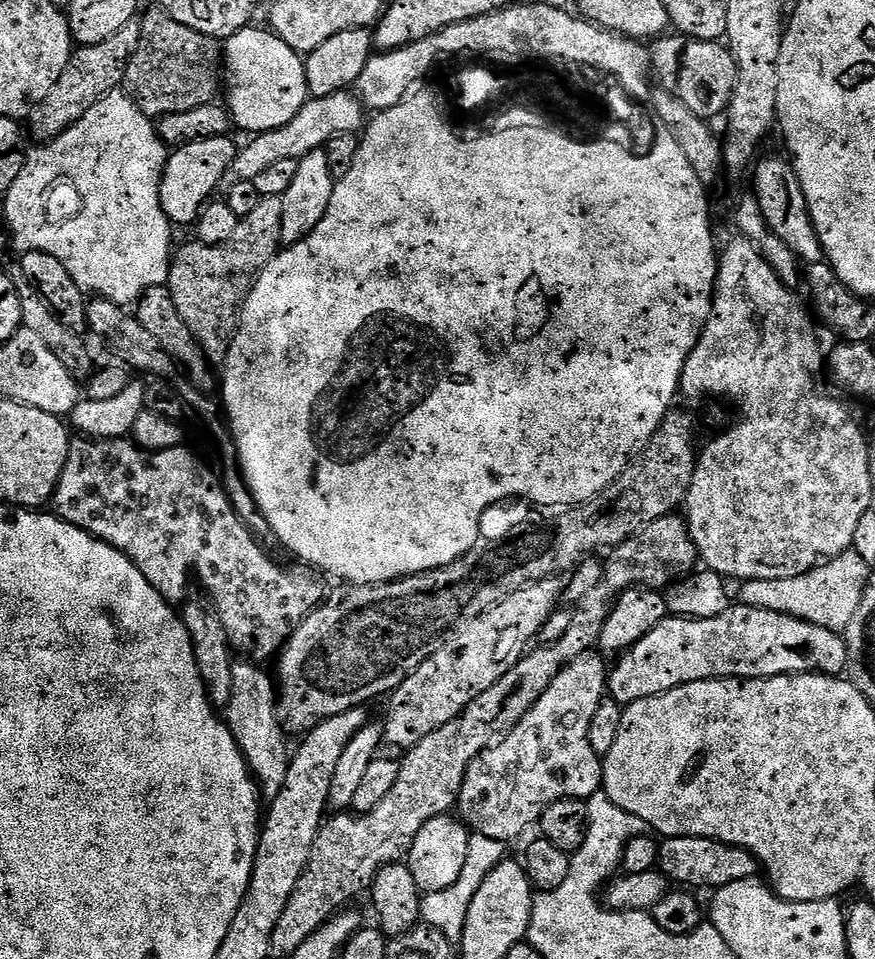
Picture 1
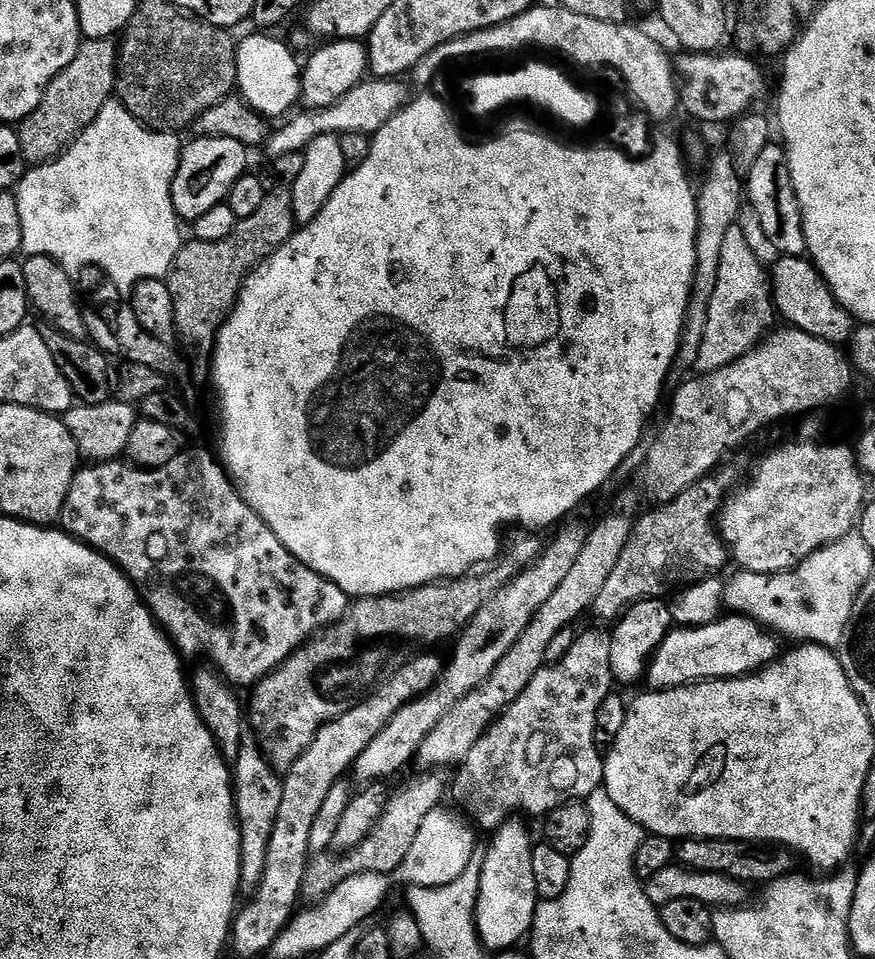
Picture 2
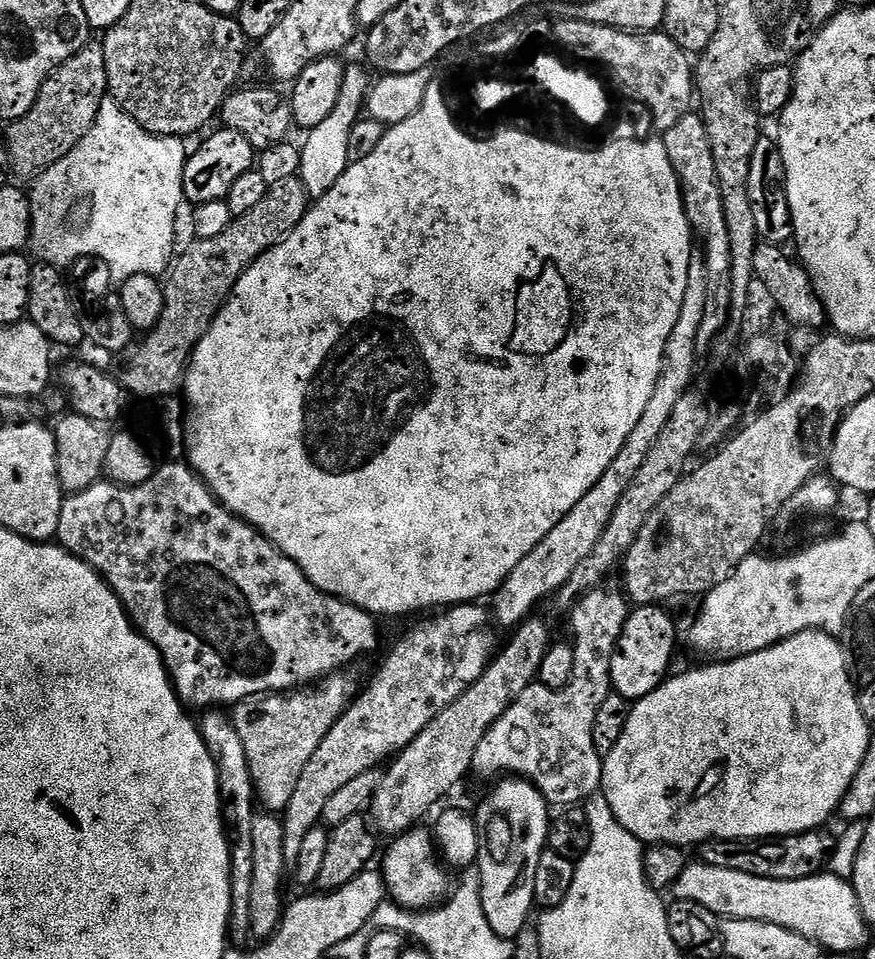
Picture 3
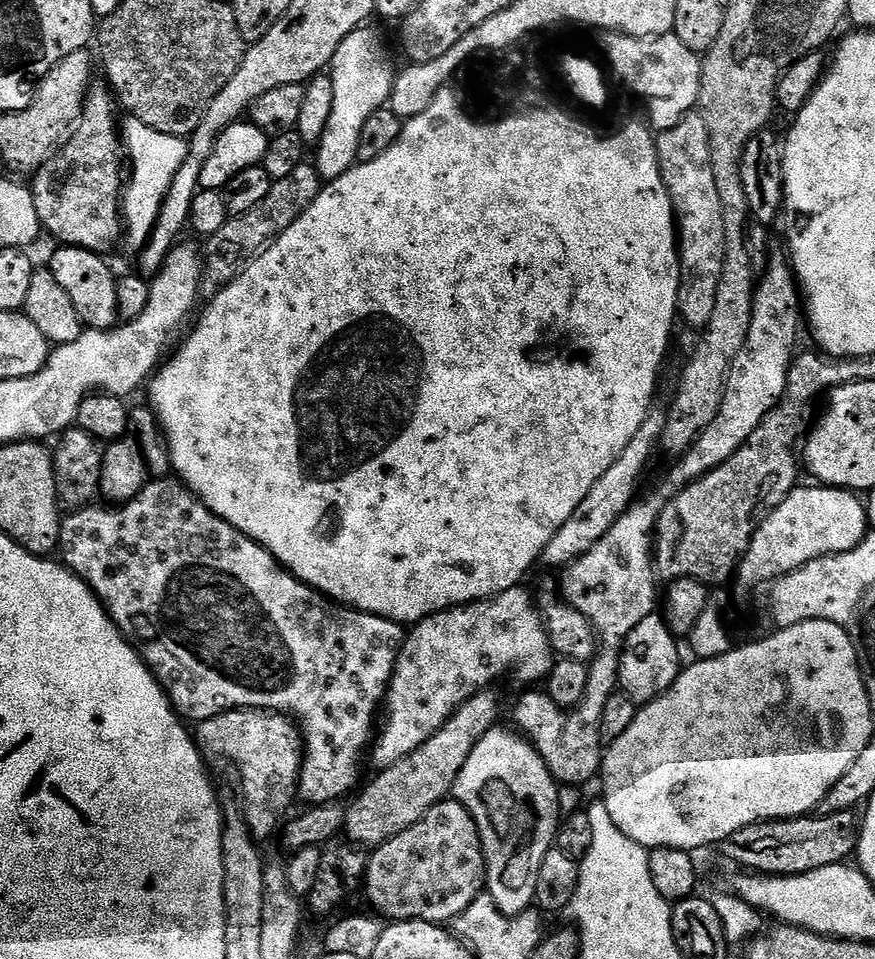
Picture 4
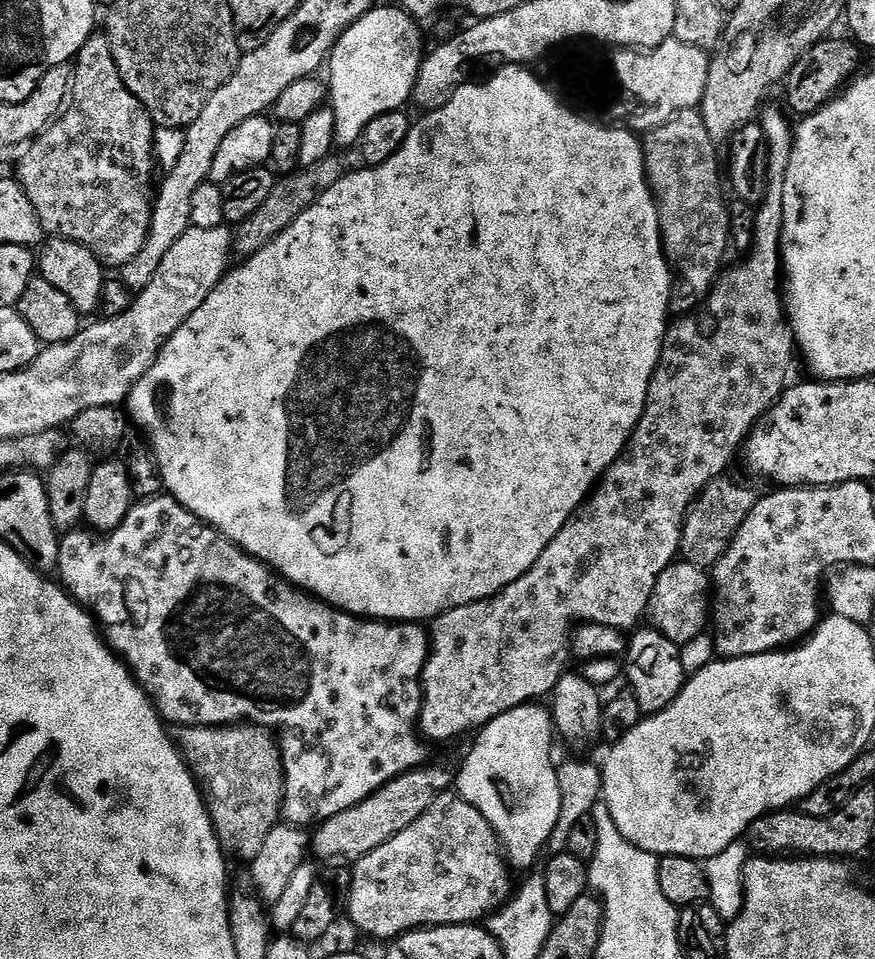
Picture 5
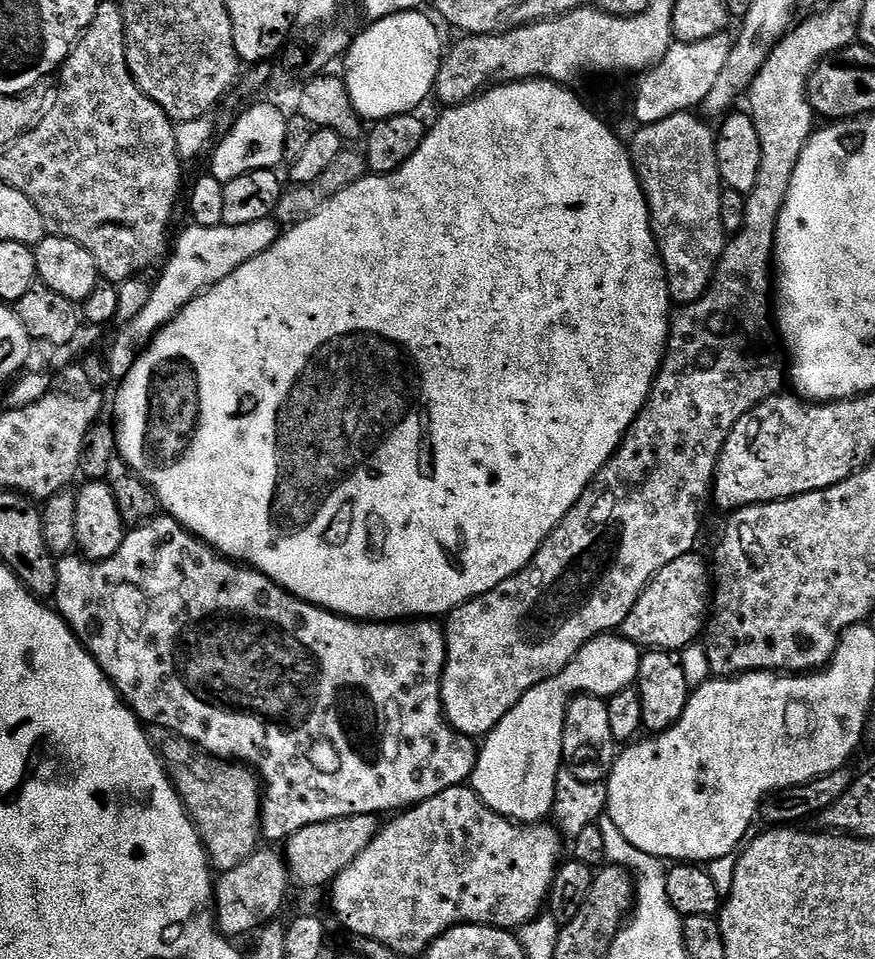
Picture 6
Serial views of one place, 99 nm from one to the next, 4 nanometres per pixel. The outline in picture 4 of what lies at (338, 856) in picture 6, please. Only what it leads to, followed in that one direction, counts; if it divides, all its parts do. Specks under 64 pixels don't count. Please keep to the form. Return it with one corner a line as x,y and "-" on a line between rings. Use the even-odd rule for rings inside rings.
496,690
479,692
462,702
456,713
431,738
422,742
414,754
377,771
376,777
359,789
360,797
345,811
343,835
357,846
379,846
402,834
402,830
410,830
410,826
420,821
431,808
449,799
462,766
466,766
466,758
470,758
476,743
491,728
497,727
499,716
500,696

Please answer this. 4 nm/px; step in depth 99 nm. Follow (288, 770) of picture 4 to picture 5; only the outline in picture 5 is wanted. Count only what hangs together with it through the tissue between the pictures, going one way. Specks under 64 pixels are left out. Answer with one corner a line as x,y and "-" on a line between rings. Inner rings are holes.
241,722
214,728
177,724
170,735
192,777
200,785
200,794
208,806
208,817
212,820
216,837
220,839
221,848
225,853
232,855
233,852
244,862
258,858
270,830
281,823
284,806
284,763
280,760
280,749
273,733

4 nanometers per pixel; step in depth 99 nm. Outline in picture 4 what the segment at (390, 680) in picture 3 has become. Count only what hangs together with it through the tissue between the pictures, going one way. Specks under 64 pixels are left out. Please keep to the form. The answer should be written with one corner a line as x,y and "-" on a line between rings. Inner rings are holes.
517,586
506,590
497,596
491,596
489,600
475,600
472,604
459,604
456,608
450,608
447,612
439,612
433,616
427,616
419,624
415,625
405,635
404,645
400,648
400,656
396,659
396,669
392,675
392,680
388,684
388,694
386,697
386,712
388,708
388,717
383,717
382,727
379,729
378,735
375,737
374,743
370,748
370,764
372,760
373,769
383,770
394,766
394,762
402,762
402,758
406,758
410,754
414,754
414,750
418,750
418,746
422,746
422,742
426,742
432,737
439,728
442,727
450,717
456,713
458,706
462,706
462,702
466,702
470,698
474,698
474,694
491,689
495,680
503,678
507,672
513,672
516,680
520,684
536,684
547,681
548,675
552,673
552,665
554,663
554,653
551,642
548,640
548,632
544,629
543,618
540,616
540,609
537,608
537,601
534,599
533,593
528,593
524,586

